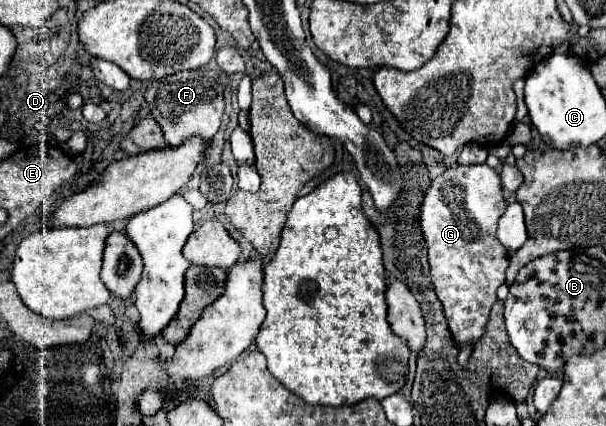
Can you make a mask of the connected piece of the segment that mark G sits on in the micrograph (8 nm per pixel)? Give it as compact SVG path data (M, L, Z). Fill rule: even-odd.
M486 163L452 165L430 183L426 195L422 197L422 211L418 223L422 227L422 235L428 249L430 281L444 307L448 331L452 333L452 341L456 343L458 349L466 347L468 343L476 343L486 333L490 309L498 299L496 289L506 281L506 267L510 253L496 237L498 219L504 215L504 211L506 211L506 199L502 195L500 175Z

